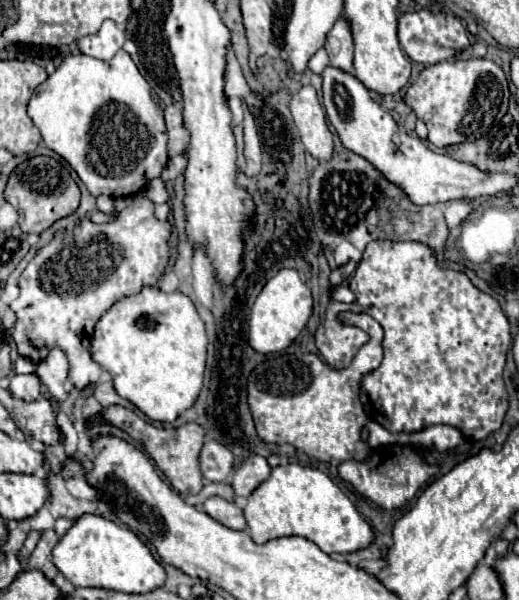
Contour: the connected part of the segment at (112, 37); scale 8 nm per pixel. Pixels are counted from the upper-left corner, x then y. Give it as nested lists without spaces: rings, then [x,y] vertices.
[[[106,19],[96,33],[84,35],[84,37],[78,39],[78,49],[84,55],[90,55],[90,57],[108,61],[108,59],[112,59],[112,55],[118,49],[122,49],[124,41],[126,41],[124,29],[118,23]]]

